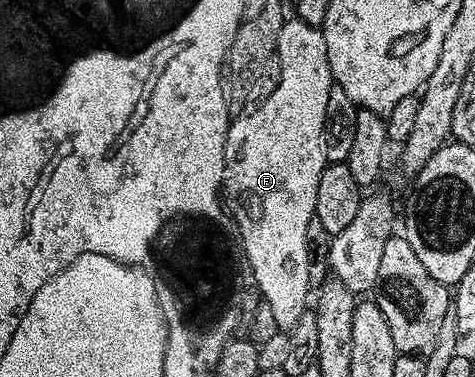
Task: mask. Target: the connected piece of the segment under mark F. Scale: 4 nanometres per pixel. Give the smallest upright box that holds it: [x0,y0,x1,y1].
[223,18,333,331]

